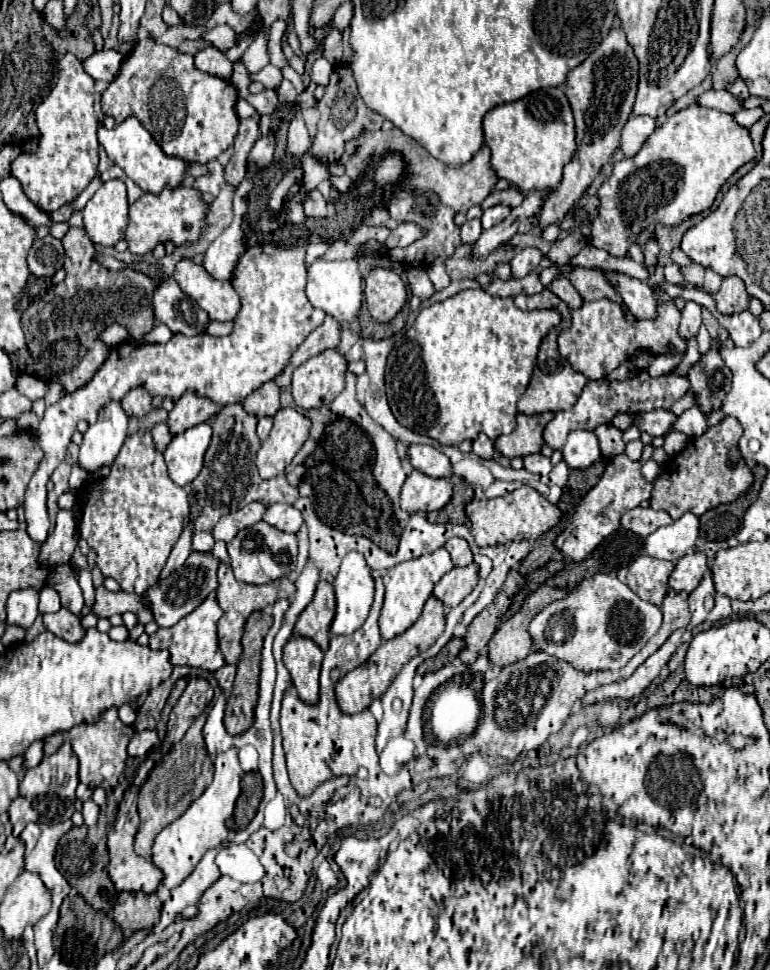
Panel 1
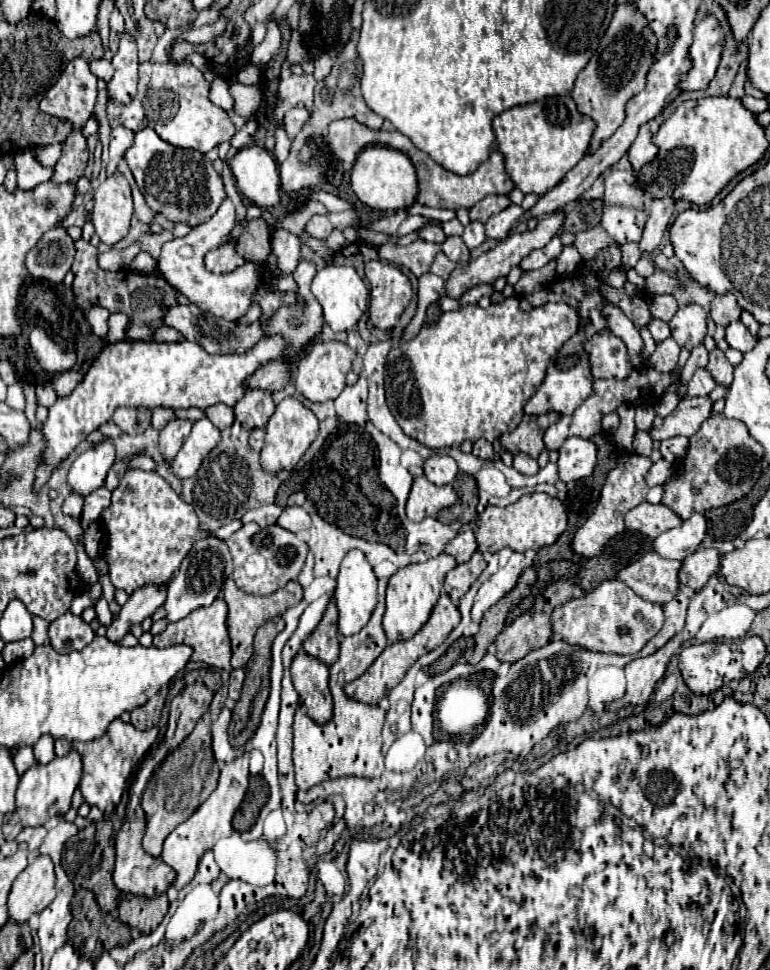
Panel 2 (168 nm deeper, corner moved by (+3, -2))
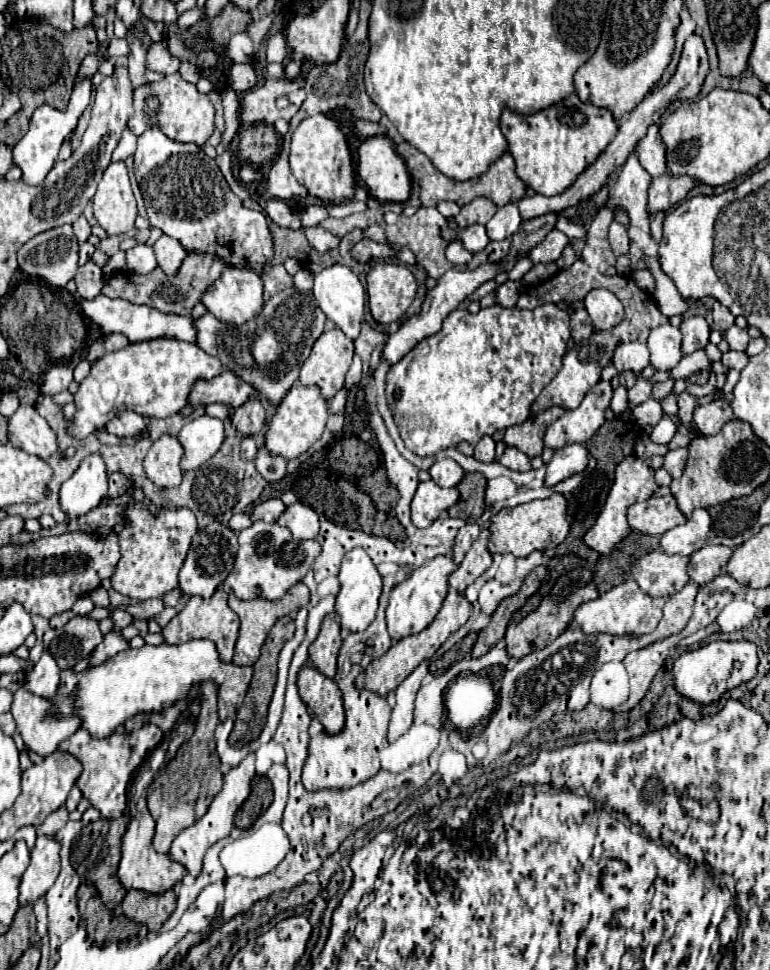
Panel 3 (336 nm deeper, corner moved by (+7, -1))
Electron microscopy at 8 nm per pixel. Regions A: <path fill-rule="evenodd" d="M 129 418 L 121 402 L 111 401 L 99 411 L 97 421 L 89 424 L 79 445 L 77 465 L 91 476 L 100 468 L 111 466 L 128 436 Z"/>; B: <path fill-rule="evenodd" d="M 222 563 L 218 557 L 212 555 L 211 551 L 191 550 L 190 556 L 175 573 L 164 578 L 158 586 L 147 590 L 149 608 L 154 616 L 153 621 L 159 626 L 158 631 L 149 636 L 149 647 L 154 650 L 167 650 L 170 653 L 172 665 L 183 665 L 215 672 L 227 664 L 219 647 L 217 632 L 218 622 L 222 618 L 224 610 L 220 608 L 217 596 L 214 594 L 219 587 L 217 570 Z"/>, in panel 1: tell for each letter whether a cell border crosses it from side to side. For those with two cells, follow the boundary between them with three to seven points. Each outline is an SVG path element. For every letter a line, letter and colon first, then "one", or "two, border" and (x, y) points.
A: one
B: two, border (213, 593), (170, 627), (159, 628)

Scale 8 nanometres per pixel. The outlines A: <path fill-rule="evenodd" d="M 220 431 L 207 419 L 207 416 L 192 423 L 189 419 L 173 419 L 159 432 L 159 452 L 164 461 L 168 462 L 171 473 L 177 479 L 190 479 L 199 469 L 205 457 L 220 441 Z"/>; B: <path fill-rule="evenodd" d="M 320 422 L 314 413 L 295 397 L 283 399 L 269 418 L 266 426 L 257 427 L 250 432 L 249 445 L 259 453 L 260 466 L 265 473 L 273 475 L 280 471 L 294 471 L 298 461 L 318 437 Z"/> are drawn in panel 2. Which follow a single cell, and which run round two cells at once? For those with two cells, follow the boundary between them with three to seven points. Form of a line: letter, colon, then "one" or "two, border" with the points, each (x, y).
A: two, border (193, 423), (188, 435), (169, 462)
B: two, border (265, 426), (264, 441), (259, 453)

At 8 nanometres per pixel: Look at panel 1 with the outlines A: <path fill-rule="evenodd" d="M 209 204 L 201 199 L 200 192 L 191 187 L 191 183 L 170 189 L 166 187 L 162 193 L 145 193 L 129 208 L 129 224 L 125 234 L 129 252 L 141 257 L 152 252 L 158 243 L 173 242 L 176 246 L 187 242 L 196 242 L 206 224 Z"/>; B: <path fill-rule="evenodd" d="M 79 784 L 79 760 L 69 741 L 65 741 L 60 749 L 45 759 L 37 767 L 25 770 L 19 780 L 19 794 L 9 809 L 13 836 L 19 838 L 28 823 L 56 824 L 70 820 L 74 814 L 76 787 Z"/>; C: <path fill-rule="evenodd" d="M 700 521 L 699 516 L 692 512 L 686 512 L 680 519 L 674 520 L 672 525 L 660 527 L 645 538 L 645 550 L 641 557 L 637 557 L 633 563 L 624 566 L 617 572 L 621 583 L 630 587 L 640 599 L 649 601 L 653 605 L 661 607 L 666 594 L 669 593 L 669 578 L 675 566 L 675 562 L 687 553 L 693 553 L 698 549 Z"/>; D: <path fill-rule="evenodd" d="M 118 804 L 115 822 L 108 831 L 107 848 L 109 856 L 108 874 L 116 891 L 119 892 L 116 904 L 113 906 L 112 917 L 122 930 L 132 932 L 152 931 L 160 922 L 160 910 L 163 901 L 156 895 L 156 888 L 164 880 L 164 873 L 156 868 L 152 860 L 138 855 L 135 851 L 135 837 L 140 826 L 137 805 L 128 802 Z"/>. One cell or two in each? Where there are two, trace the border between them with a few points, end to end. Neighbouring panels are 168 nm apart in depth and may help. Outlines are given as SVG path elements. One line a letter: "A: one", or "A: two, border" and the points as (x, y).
A: one
B: one
C: two, border (644, 553), (659, 558), (674, 562)
D: two, border (119, 892), (141, 891), (154, 893)

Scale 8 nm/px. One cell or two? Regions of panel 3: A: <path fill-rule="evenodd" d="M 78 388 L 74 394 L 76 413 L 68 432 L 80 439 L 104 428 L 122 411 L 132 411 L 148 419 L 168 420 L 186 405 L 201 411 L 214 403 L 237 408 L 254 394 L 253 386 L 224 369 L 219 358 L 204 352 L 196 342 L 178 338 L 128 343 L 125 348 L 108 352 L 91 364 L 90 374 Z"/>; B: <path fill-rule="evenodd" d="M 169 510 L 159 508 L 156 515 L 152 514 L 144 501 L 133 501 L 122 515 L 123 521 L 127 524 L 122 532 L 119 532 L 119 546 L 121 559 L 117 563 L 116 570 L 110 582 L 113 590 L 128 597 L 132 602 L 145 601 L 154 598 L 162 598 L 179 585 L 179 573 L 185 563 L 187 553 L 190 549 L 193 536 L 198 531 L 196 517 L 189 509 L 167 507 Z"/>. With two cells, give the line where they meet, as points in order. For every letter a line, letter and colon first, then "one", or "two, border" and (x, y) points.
A: two, border (223, 368), (219, 373), (210, 378), (199, 378), (189, 388), (185, 399), (186, 404)
B: one

